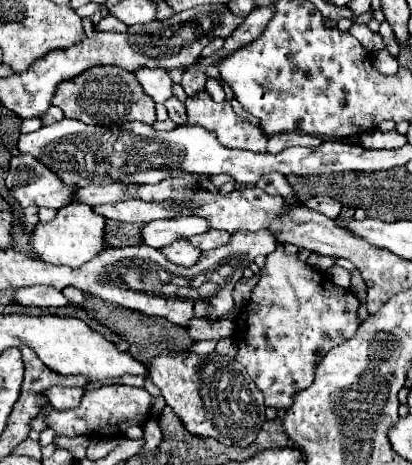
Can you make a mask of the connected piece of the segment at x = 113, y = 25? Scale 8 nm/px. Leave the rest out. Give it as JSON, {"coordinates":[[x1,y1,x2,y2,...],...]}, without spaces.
{"coordinates":[[105,16,105,18,99,20,99,24,93,24,93,28,95,28,97,32,123,32,123,30,127,30,127,24,119,22,119,20,113,18,113,16]]}

